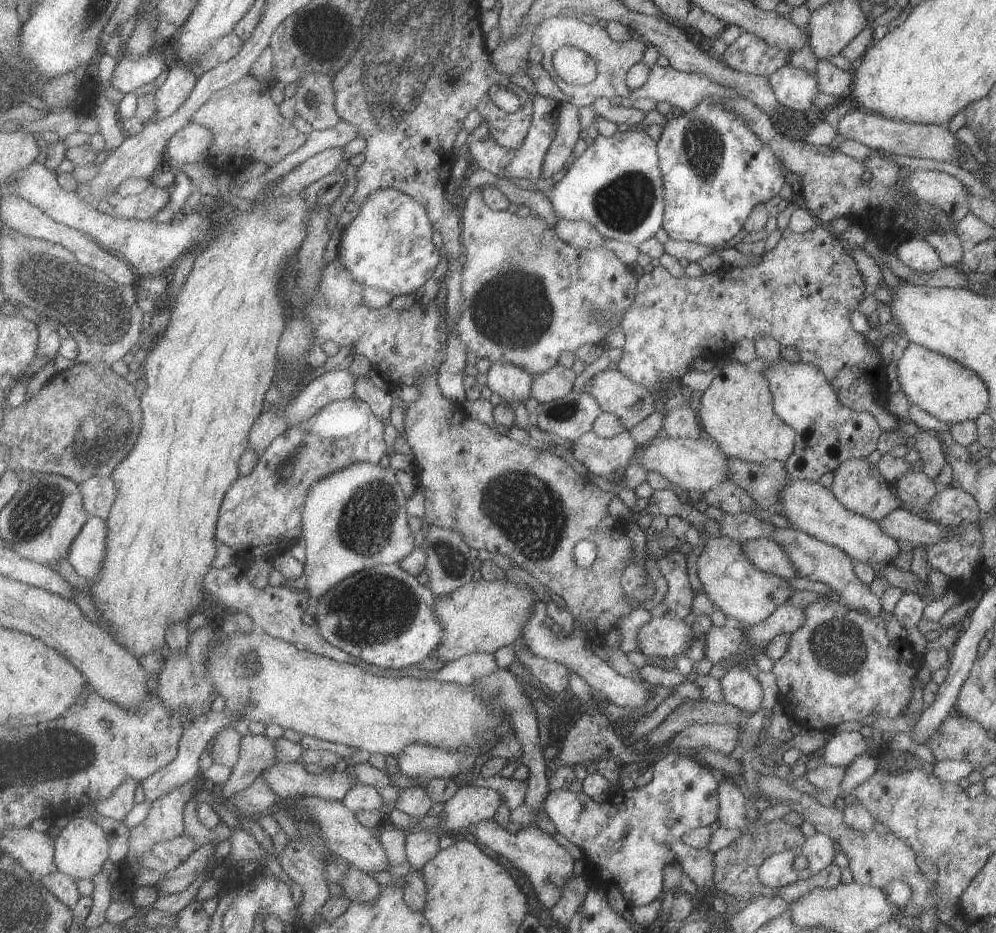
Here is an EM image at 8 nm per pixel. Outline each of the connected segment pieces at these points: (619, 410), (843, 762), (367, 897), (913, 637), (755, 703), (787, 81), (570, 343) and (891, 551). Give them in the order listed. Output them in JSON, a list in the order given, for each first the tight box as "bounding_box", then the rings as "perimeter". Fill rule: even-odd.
[{"bounding_box":[587,369,655,431],"perimeter":[[[618,369],[598,372],[587,383],[589,393],[597,399],[601,408],[618,416],[627,431],[655,412],[650,389],[636,384]]]},{"bounding_box":[823,731,867,768],"perimeter":[[[860,731],[838,732],[824,747],[823,758],[827,765],[845,768],[854,762],[858,756],[867,752],[867,739]]]},{"bounding_box":[341,865,384,904],"perimeter":[[[354,865],[353,868],[350,868],[350,872],[344,878],[341,886],[345,894],[350,896],[353,901],[364,902],[364,904],[378,902],[382,892],[384,892],[384,885],[380,884],[374,877]]]},{"bounding_box":[893,593,927,655],"perimeter":[[[903,593],[893,610],[896,620],[906,629],[906,639],[911,642],[918,654],[923,655],[927,641],[924,633],[918,630],[918,622],[922,620],[922,612],[927,603],[918,594]]]},{"bounding_box":[721,660,762,714],"perimeter":[[[735,660],[734,665],[721,678],[723,700],[744,710],[746,714],[754,714],[762,704],[762,686],[755,676],[746,670],[743,660]]]},{"bounding_box":[769,62,820,111],"perimeter":[[[790,62],[769,76],[769,83],[776,100],[789,111],[808,111],[820,93],[817,72],[808,74]]]},{"bounding_box":[456,186,636,377],"perimeter":[[[486,186],[474,188],[471,195],[467,198],[463,212],[463,236],[467,255],[467,261],[464,265],[463,290],[466,302],[464,302],[464,308],[462,308],[462,316],[460,316],[458,322],[456,322],[456,332],[458,332],[458,336],[464,340],[466,348],[468,348],[470,352],[477,353],[479,357],[489,358],[492,363],[510,362],[510,364],[514,363],[516,366],[522,366],[522,368],[530,370],[536,377],[552,370],[552,368],[560,362],[560,358],[562,358],[564,352],[572,351],[576,353],[576,350],[582,348],[582,344],[603,345],[606,336],[622,322],[622,316],[624,316],[625,312],[636,302],[636,278],[634,278],[634,274],[628,270],[628,266],[614,254],[614,251],[608,250],[606,247],[586,250],[578,248],[573,244],[568,244],[566,239],[558,234],[556,228],[548,226],[548,222],[542,220],[542,218],[538,218],[538,216],[529,214],[527,217],[522,218],[520,214],[508,211],[497,211],[490,208],[490,205],[486,202],[484,190],[486,190]],[[594,310],[604,312],[604,314],[608,316],[608,320],[604,320],[604,318],[594,318]]]},{"bounding_box":[780,477,900,567],"perimeter":[[[789,477],[786,486],[780,492],[780,502],[784,517],[792,527],[815,536],[823,543],[840,548],[855,562],[878,564],[882,567],[892,564],[894,557],[900,554],[898,541],[882,532],[877,521],[848,510],[845,505],[838,502],[831,489],[819,482]]]}]

